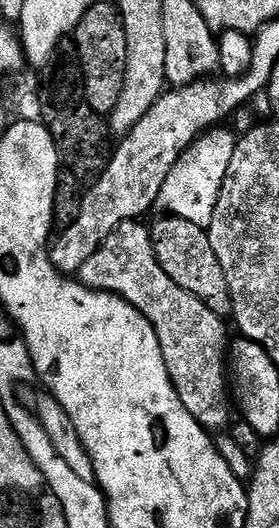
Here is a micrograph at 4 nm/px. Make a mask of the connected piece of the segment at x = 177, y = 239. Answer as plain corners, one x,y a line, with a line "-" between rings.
162,215
158,218
150,225
150,251
155,255
154,261
179,288
201,299
216,315
227,316
230,311
228,284
215,261
207,230
178,217

